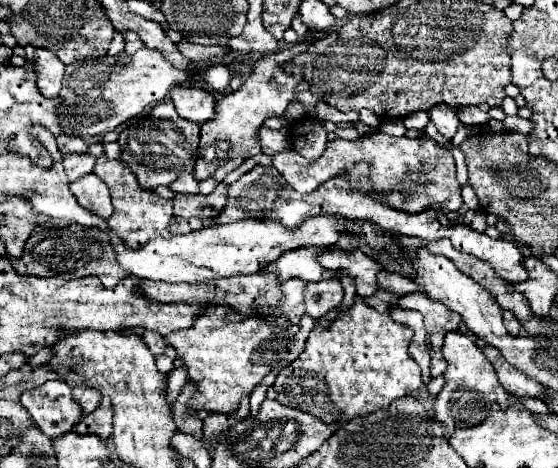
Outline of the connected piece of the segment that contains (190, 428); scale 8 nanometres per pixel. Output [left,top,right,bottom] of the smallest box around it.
[172,383,202,437]

